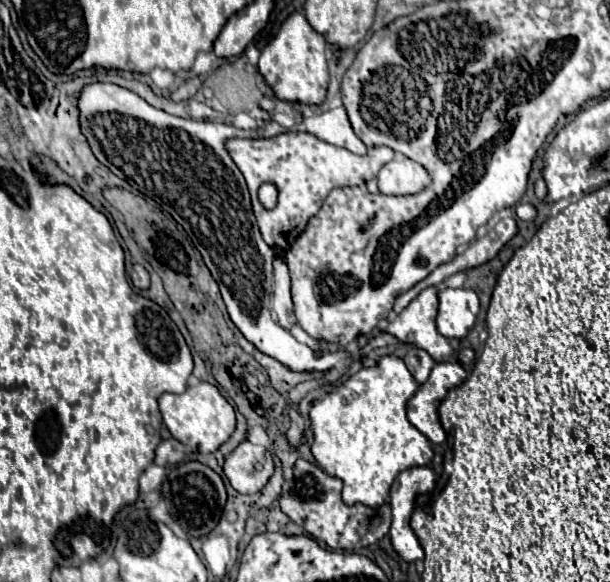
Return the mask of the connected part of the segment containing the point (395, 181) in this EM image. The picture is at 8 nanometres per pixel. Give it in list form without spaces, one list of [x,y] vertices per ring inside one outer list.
[[[401,153],[379,171],[377,181],[379,191],[385,195],[413,195],[431,183],[427,171]]]

